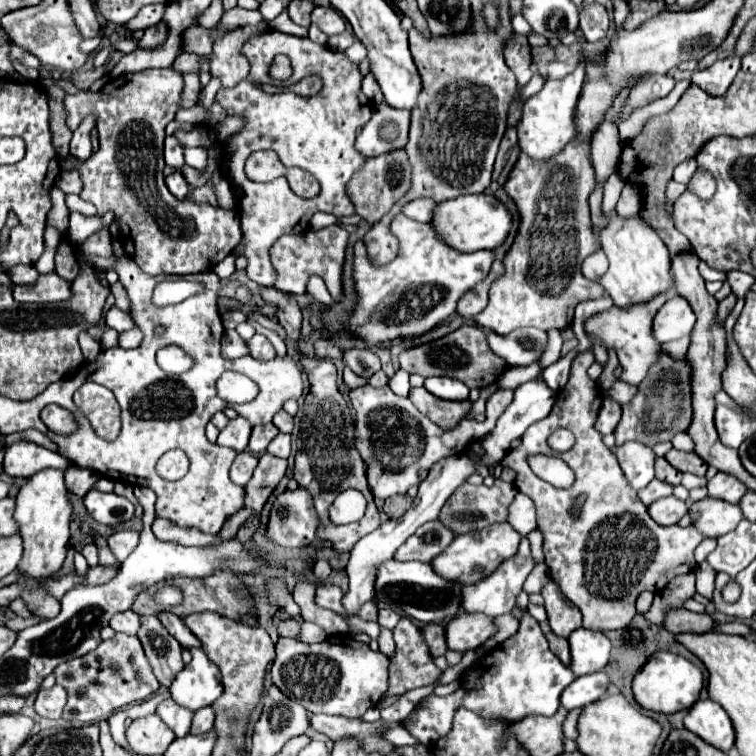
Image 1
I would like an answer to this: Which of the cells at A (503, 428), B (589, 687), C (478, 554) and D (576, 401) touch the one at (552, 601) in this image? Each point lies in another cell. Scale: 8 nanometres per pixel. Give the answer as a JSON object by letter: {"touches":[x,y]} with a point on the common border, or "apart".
{"A":"apart","B":"apart","C":"apart","D":{"touches":[569,600]}}

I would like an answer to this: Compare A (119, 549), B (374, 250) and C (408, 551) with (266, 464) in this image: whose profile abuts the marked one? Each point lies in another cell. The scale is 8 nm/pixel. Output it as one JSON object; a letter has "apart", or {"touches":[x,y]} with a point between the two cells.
{"A":"apart","B":"apart","C":"apart"}

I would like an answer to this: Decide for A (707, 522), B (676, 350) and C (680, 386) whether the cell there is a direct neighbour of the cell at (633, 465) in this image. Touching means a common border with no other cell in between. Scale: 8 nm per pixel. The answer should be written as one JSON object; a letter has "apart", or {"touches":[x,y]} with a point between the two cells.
{"A":"apart","B":"apart","C":{"touches":[635,441]}}

